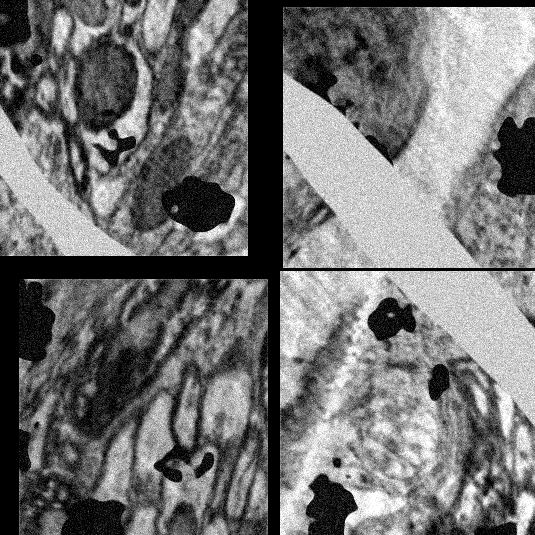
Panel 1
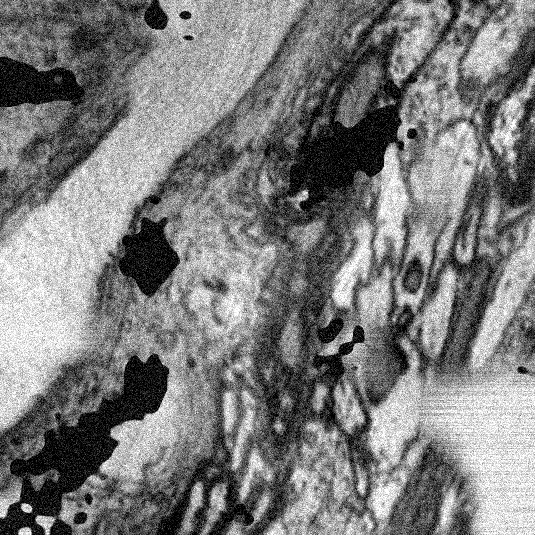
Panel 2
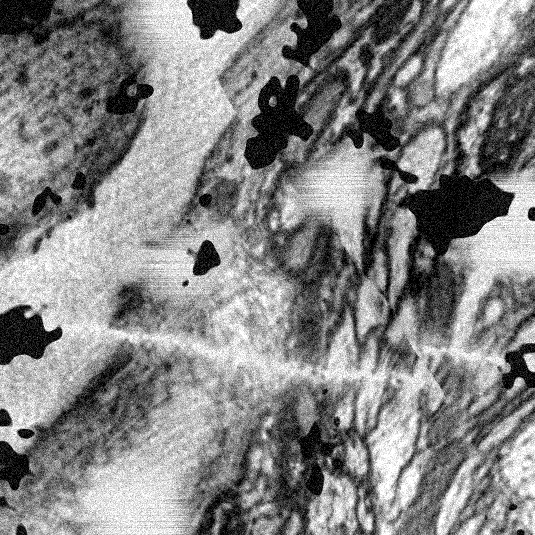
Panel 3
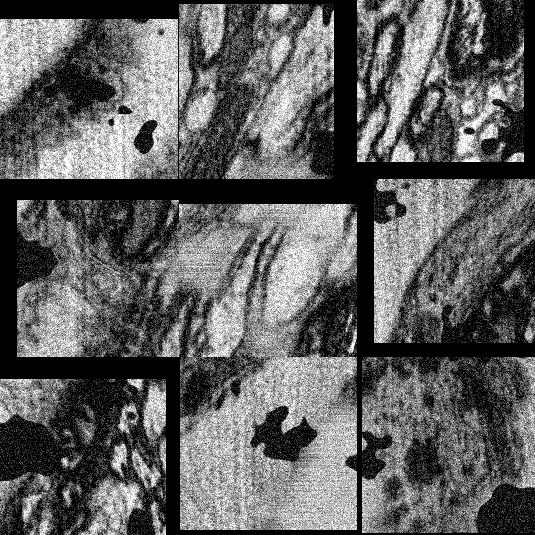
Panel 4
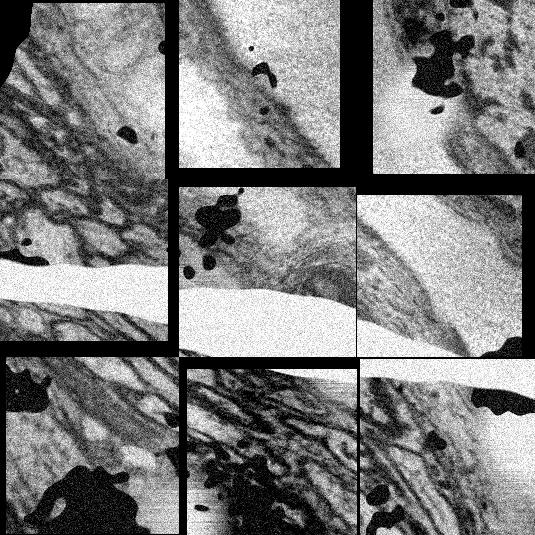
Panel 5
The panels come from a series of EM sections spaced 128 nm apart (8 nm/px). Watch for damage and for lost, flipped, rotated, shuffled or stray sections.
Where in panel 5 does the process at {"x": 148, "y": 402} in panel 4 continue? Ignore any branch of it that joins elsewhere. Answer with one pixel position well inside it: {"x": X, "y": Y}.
{"x": 108, "y": 242}

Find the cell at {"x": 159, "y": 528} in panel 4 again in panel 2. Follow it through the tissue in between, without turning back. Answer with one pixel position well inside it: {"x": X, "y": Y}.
{"x": 362, "y": 486}

